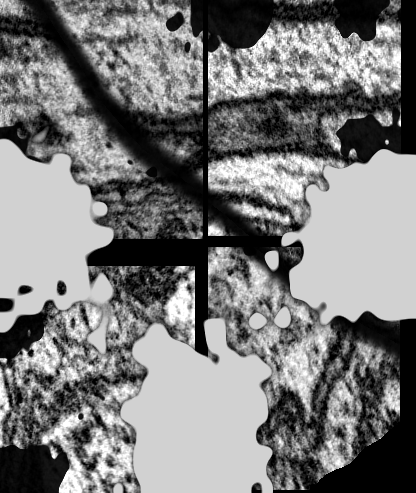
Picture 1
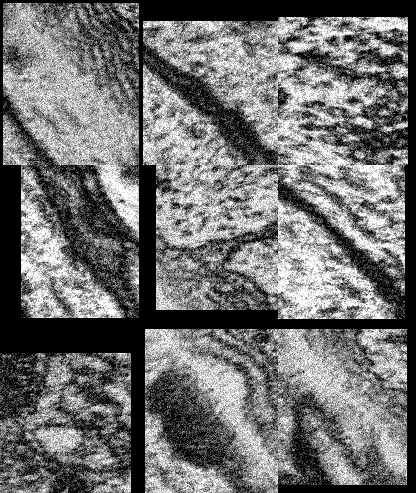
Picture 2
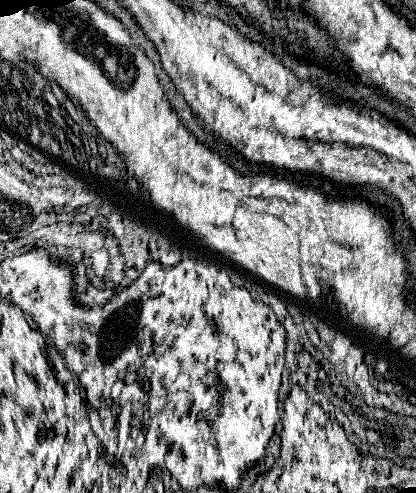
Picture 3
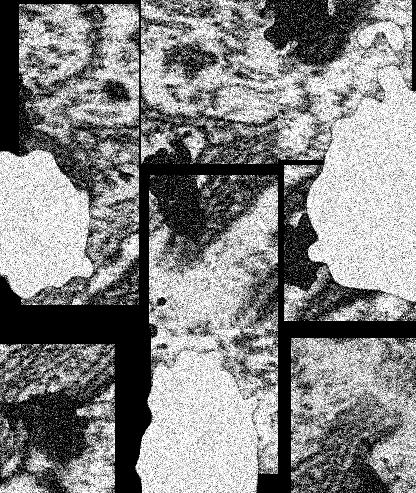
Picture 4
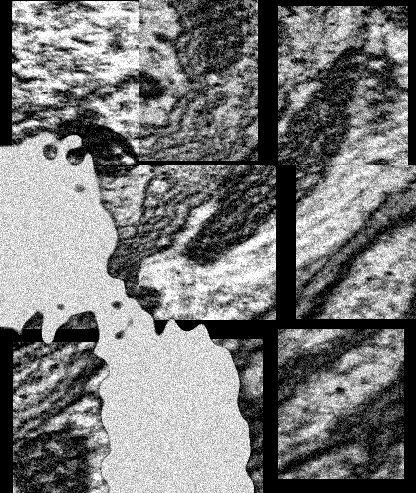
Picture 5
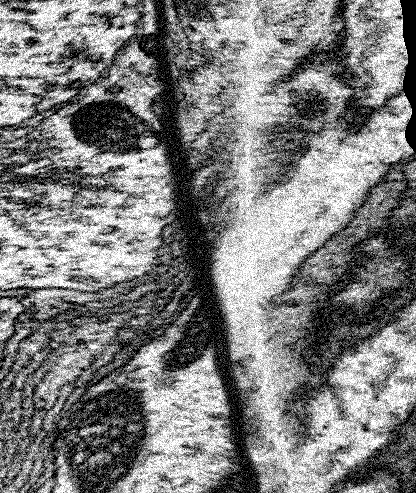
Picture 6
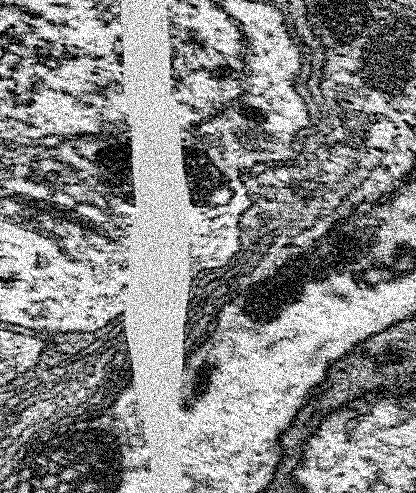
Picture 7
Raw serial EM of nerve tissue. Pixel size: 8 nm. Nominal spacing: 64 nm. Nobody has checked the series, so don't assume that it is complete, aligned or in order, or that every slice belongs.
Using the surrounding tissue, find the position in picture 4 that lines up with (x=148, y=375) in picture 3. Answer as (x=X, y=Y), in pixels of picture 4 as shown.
(x=265, y=466)

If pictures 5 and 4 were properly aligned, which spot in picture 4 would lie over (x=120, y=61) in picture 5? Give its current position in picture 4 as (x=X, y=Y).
(x=66, y=65)

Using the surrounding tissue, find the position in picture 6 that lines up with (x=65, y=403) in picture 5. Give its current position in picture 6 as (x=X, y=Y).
(x=110, y=367)

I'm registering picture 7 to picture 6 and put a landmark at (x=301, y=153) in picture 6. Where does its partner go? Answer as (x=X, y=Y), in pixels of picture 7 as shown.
(x=408, y=235)

